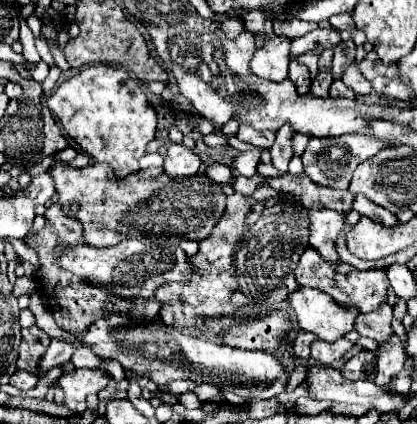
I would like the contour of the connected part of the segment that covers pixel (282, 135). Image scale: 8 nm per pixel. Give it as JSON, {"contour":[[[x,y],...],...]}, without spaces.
{"contour":[[[282,126],[282,128],[278,130],[278,134],[276,134],[274,146],[270,148],[272,164],[274,164],[282,174],[288,172],[288,164],[290,164],[290,160],[292,160],[292,156],[294,156],[292,138],[294,138],[292,126]]]}

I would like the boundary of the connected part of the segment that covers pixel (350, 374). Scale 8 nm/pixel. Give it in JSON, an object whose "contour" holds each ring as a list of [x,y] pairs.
{"contour":[[[362,350],[354,358],[350,358],[344,364],[342,374],[350,380],[374,380],[376,378],[376,356],[374,356],[374,352]]]}

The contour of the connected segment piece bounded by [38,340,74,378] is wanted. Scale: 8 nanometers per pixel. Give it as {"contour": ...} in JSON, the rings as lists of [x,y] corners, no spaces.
{"contour":[[[52,340],[50,346],[48,346],[48,352],[42,356],[40,360],[40,368],[38,368],[38,378],[46,376],[54,366],[70,360],[74,352],[74,346],[68,344],[68,342],[62,342],[62,340]]]}

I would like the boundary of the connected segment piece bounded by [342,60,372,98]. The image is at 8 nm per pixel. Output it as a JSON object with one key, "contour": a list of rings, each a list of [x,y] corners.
{"contour":[[[354,60],[350,66],[346,66],[344,74],[342,74],[342,82],[352,88],[352,90],[358,90],[358,96],[368,96],[372,92],[372,84],[362,76],[362,72],[358,70],[358,62]]]}

